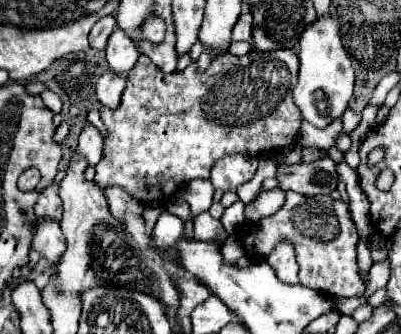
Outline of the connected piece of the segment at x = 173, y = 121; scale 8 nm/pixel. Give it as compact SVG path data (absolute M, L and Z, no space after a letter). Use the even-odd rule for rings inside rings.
M251 50L245 56L223 54L211 62L205 72L197 70L197 62L189 64L181 72L161 72L149 56L141 56L135 68L127 76L127 88L121 96L119 108L101 108L101 120L105 126L113 126L103 138L103 158L95 166L95 184L101 188L121 186L131 198L141 204L153 204L159 200L171 200L183 184L195 178L209 178L213 164L231 154L265 156L283 148L293 148L299 140L301 112L293 102L293 88L297 84L299 60L291 50L257 52Z

